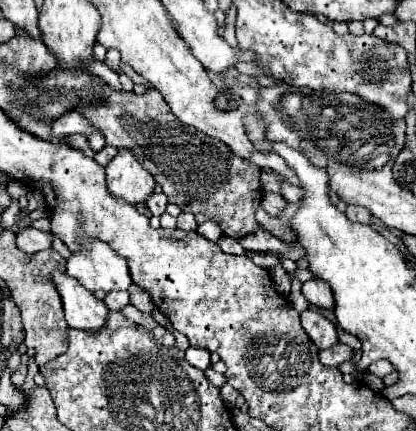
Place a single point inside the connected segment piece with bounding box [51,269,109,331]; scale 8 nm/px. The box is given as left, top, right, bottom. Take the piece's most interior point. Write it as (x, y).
(83, 310)

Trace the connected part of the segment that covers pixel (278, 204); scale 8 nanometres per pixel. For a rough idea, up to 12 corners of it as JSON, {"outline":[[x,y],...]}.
{"outline":[[265,191],[261,205],[269,215],[279,215],[287,201]]}

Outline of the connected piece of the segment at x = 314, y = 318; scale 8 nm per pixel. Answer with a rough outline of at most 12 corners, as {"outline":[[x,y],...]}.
{"outline":[[317,309],[301,325],[317,349],[339,343],[335,325]]}

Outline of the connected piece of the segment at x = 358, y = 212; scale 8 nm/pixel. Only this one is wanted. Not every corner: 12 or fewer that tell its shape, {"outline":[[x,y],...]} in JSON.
{"outline":[[347,205],[345,215],[357,223],[369,223],[371,213],[359,205]]}

